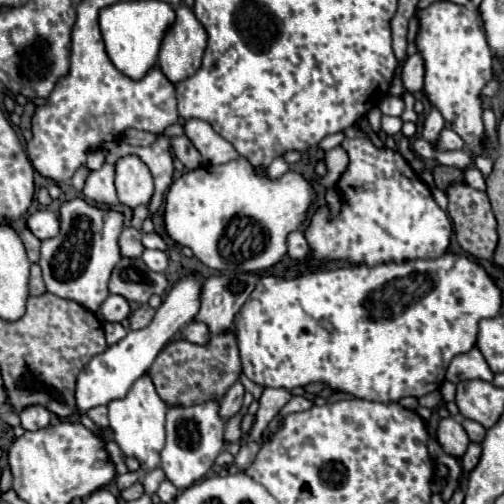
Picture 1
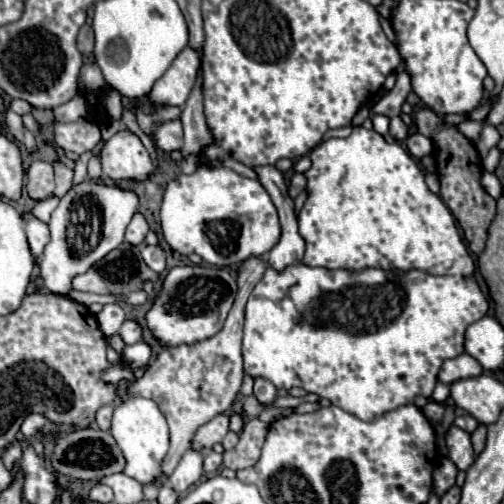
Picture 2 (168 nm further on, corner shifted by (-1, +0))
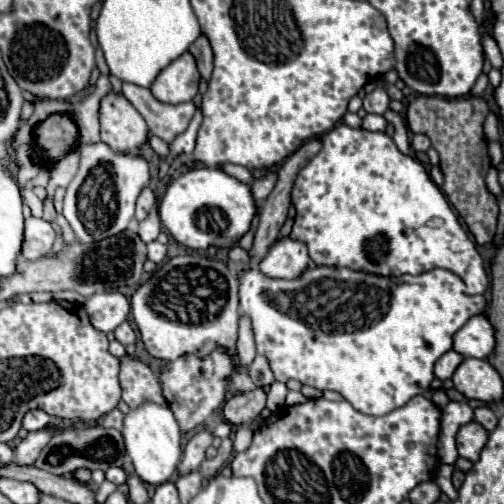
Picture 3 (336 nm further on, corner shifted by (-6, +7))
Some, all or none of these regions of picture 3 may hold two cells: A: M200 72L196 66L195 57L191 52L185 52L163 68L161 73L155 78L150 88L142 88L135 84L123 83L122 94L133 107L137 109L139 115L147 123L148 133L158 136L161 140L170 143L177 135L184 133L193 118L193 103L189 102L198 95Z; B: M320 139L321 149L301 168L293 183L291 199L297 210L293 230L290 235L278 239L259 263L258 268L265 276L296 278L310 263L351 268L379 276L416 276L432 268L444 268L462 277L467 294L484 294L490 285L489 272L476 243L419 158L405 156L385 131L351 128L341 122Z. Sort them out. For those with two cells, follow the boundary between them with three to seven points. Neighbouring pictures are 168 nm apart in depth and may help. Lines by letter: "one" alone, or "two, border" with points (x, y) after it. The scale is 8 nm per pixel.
A: two, border (150, 88), (150, 91), (161, 101), (172, 104), (182, 101), (188, 102)
B: two, border (290, 234), (292, 237), (300, 239), (306, 245), (307, 255), (311, 262)

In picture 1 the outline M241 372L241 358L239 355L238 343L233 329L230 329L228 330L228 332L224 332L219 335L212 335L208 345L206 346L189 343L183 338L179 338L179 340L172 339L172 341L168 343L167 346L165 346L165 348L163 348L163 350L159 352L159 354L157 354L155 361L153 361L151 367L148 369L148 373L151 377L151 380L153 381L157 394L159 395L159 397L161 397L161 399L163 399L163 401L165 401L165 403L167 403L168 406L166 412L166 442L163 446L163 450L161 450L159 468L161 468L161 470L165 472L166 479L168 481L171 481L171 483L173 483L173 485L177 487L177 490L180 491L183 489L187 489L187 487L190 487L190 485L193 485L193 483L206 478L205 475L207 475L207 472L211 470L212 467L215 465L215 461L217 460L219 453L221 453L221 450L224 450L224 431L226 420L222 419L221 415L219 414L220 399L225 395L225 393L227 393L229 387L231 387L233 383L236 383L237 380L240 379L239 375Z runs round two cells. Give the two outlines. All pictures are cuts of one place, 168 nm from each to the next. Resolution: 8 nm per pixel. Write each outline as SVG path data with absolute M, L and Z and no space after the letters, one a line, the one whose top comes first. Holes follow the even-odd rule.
M233 329L219 335L212 335L206 346L189 343L183 338L172 339L157 354L148 369L157 394L167 403L167 406L189 406L209 399L220 400L229 387L240 379L241 372L241 358Z
M209 399L195 405L171 405L166 412L166 442L160 454L161 470L165 472L166 479L171 481L177 490L187 489L193 483L206 478L207 472L215 465L221 450L224 450L224 431L226 420L219 414L220 400Z

